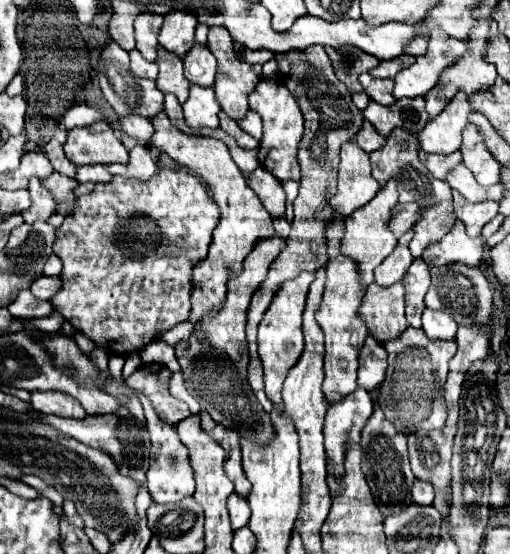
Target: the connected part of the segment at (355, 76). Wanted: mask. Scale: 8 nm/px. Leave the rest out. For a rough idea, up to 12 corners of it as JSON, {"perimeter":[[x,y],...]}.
{"perimeter":[[325,49],[335,75],[361,93],[359,75],[377,67],[361,49]]}

